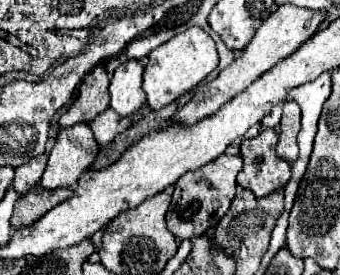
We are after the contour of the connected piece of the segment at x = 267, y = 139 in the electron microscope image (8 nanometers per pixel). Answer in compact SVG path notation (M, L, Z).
M270 128L256 138L242 140L240 154L244 158L244 168L238 174L238 184L252 190L256 196L272 194L290 180L290 164L278 158L276 144L278 134Z

